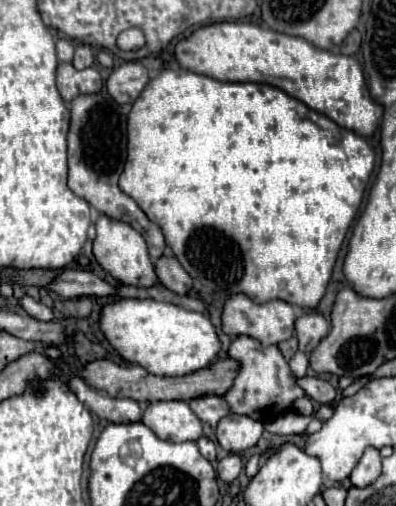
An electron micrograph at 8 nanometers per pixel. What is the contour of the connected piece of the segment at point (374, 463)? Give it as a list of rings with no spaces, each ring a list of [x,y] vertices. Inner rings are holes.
[[[366,450],[362,456],[362,462],[356,464],[356,468],[350,474],[350,482],[356,488],[366,488],[370,486],[378,476],[380,476],[380,454],[378,450]]]

